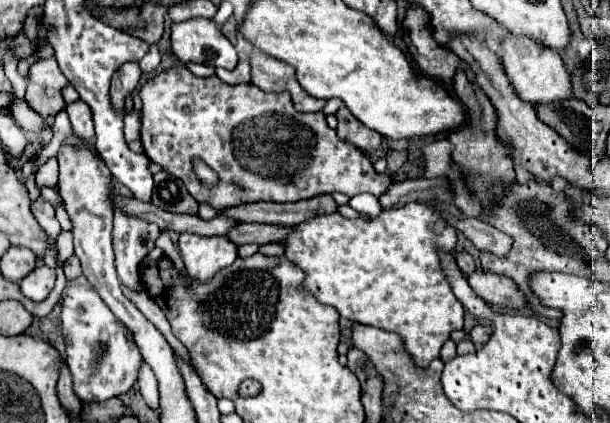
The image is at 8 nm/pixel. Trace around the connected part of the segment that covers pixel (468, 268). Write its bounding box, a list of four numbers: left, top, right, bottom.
[454,251,476,275]

